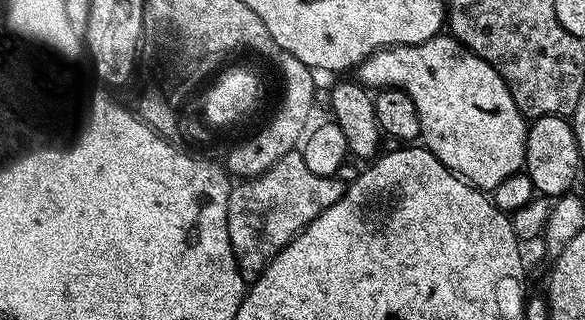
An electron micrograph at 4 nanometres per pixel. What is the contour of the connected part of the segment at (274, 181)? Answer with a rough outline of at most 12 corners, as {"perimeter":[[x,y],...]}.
{"perimeter":[[301,150],[241,180],[226,203],[247,285],[347,184]]}

